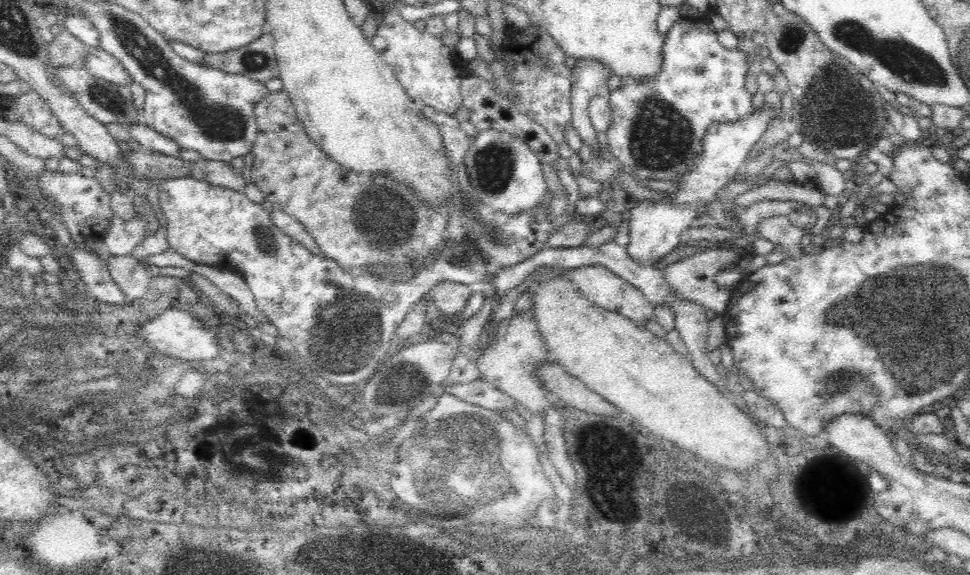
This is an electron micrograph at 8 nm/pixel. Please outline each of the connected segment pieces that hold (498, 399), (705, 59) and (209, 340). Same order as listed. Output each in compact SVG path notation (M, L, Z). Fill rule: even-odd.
M478 378L468 384L456 384L444 388L445 393L452 395L463 403L476 404L476 407L500 410L515 410L514 400L486 380Z
M680 18L665 34L663 61L660 72L651 81L624 83L609 95L612 122L607 128L605 154L617 158L636 176L652 180L682 178L700 154L704 133L712 123L729 123L746 118L754 109L746 90L746 53L740 49L726 49L718 41L717 31L705 20Z
M176 309L165 310L156 318L142 324L137 332L145 344L152 346L154 350L162 350L162 358L182 358L182 360L210 360L212 356L218 356L218 342L214 332L206 330L206 324L196 320L186 311Z

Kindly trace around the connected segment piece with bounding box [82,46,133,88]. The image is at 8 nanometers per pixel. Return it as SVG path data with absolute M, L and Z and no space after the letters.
M93 47L82 64L92 76L100 78L108 83L128 87L133 83L129 74L111 54L103 48Z

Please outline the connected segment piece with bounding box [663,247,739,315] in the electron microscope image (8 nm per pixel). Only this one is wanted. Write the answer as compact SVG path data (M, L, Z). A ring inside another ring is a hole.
M709 248L704 252L696 252L691 257L667 265L663 269L663 277L676 298L698 303L705 309L709 308L714 311L717 315L723 315L730 308L731 292L729 287L716 284L714 276L726 268L735 266L738 258L736 253L730 249Z

